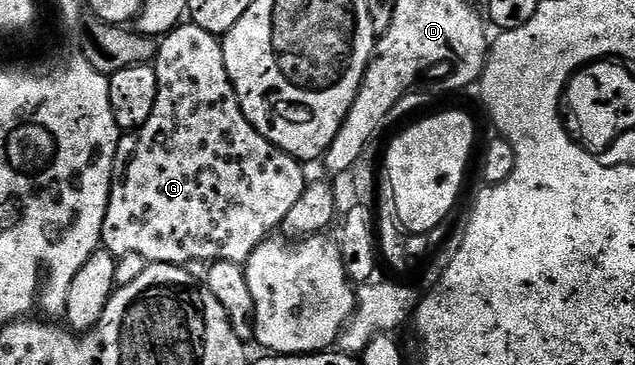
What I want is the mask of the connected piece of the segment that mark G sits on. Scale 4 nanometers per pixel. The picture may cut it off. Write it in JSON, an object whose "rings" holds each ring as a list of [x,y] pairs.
{"rings":[[[191,23],[177,25],[171,33],[164,34],[154,68],[158,75],[158,99],[154,99],[154,111],[150,111],[150,119],[146,119],[146,123],[141,129],[125,132],[121,136],[120,146],[116,152],[116,162],[112,168],[112,190],[100,236],[103,248],[117,259],[137,253],[150,263],[170,263],[171,265],[188,267],[191,266],[191,261],[204,261],[203,263],[229,261],[235,265],[243,266],[244,262],[250,259],[252,252],[267,237],[273,236],[283,226],[286,215],[290,215],[294,203],[298,203],[298,199],[302,199],[306,188],[305,166],[297,158],[291,157],[289,153],[283,153],[274,143],[267,141],[252,126],[250,119],[246,119],[236,94],[236,88],[232,86],[232,80],[226,71],[224,47],[217,34]]]}

